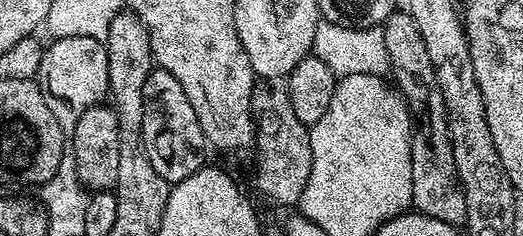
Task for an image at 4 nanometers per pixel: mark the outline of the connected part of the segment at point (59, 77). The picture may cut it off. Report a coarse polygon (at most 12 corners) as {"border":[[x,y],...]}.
{"border":[[54,38],[40,78],[58,104],[80,113],[110,94],[100,39]]}

